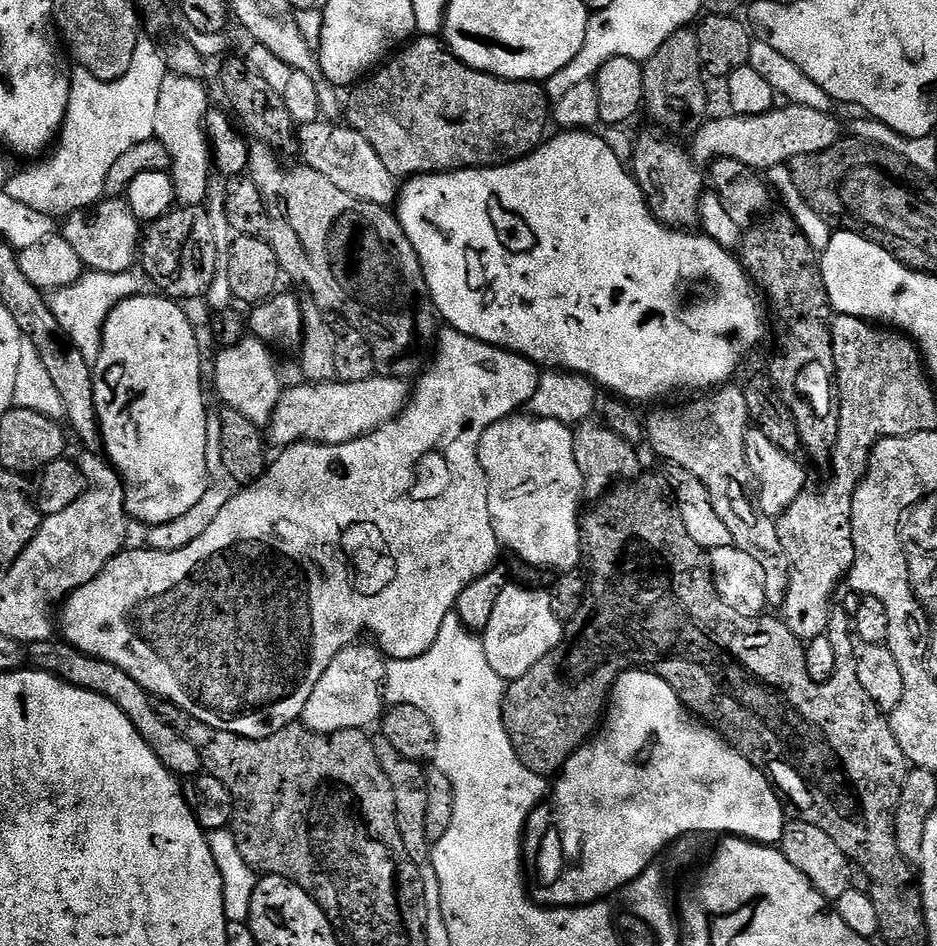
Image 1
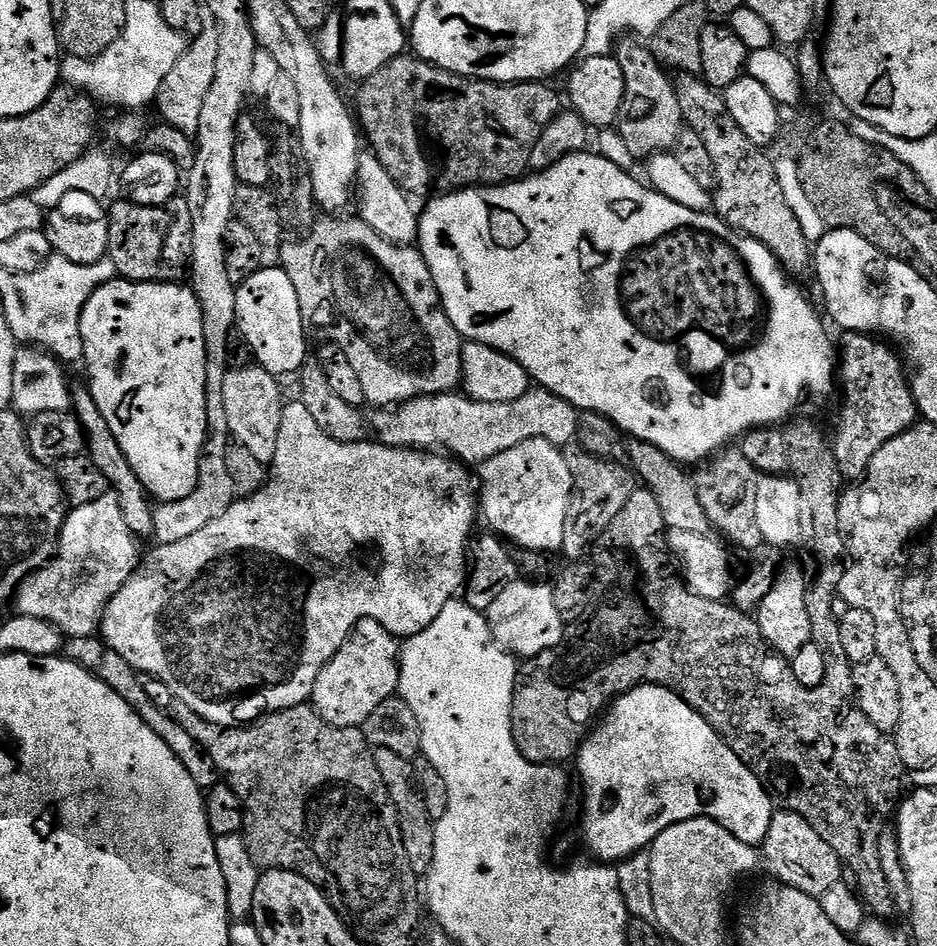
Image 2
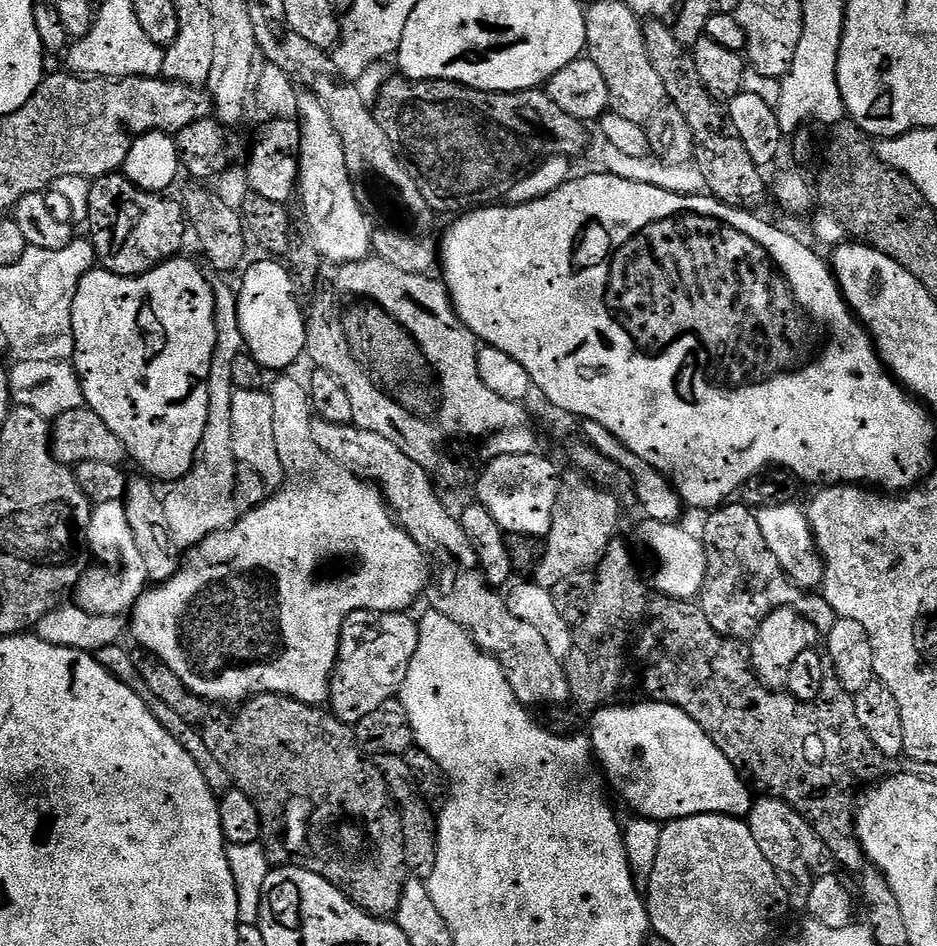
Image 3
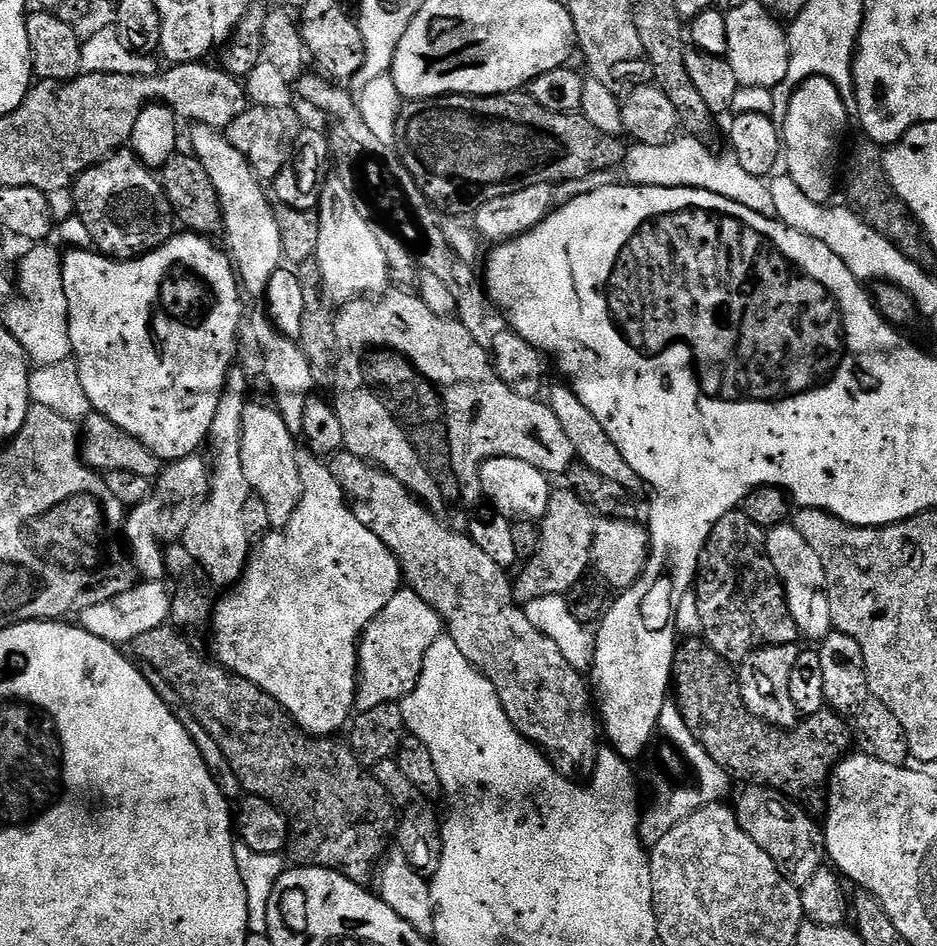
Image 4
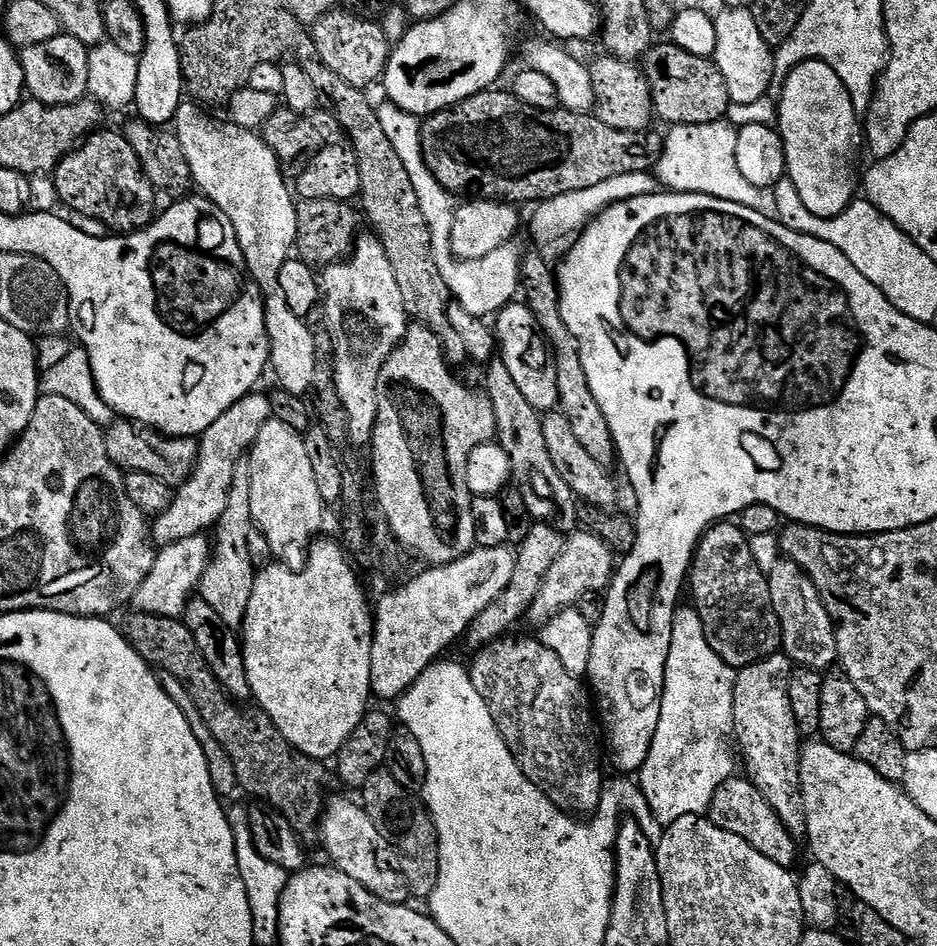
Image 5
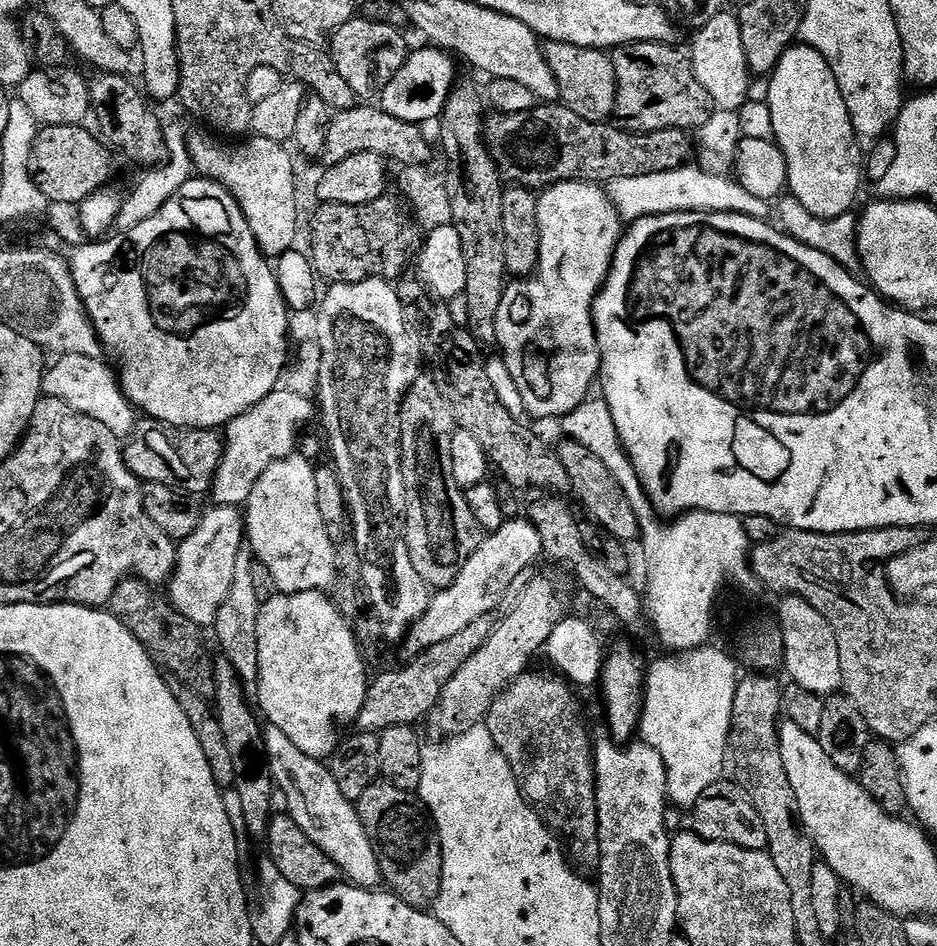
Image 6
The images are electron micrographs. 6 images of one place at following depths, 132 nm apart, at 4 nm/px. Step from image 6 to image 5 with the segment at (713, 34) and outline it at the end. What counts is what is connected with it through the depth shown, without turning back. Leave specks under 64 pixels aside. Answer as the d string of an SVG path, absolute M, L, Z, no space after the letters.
M724 8L715 13L714 19L717 46L711 59L716 61L718 70L722 70L722 78L726 78L726 90L730 90L733 104L758 102L758 98L768 95L774 78L776 54L773 45L762 38L750 8Z

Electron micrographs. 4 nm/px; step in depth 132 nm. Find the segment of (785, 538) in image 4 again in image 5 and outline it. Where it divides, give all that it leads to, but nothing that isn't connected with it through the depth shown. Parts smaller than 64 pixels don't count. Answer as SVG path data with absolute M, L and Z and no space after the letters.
M787 558L777 560L774 570L766 575L770 599L774 601L774 614L778 614L784 635L783 655L791 658L793 665L801 668L831 669L838 660L836 630L814 582L796 563Z

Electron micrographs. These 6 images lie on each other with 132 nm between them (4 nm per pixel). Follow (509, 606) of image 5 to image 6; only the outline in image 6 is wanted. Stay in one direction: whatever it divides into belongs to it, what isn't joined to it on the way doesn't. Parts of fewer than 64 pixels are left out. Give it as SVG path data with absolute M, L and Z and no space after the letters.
M495 615L483 616L470 626L465 626L454 638L446 638L446 642L438 642L438 646L430 646L421 656L411 657L405 668L392 668L380 677L373 679L368 686L366 702L362 702L362 710L354 722L361 732L375 732L379 734L390 726L399 724L419 725L419 720L429 715L432 707L438 702L442 690L446 690L446 682L462 670L462 666L490 638L496 629L497 617Z

